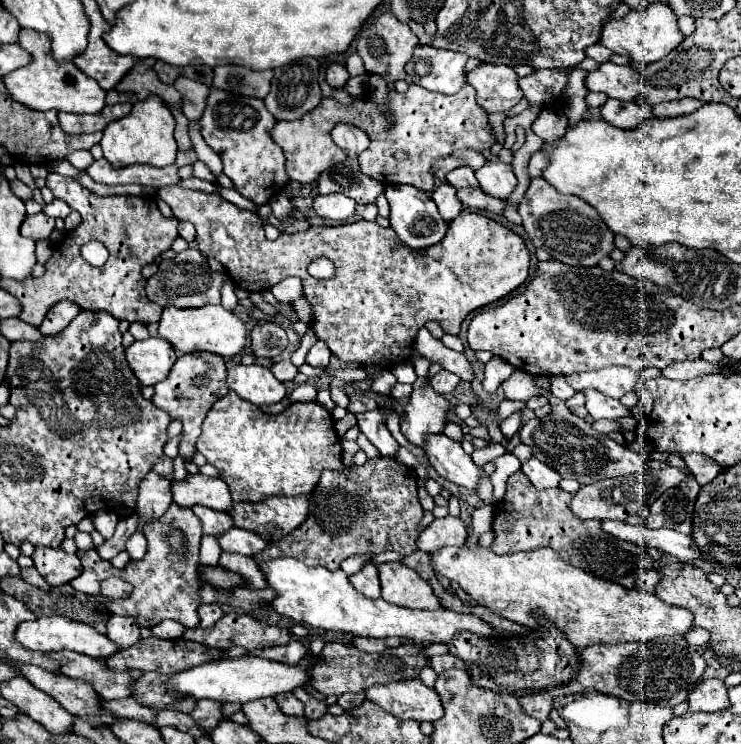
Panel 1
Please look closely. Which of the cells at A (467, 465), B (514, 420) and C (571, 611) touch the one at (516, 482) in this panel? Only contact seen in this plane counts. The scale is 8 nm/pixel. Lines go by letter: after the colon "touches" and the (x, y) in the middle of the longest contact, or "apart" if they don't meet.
A: apart
B: apart
C: touches (566, 563)

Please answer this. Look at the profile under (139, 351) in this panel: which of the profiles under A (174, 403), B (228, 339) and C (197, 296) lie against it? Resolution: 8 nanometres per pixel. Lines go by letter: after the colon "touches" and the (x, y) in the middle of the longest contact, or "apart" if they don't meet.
A: touches (168, 374)
B: touches (167, 341)
C: apart

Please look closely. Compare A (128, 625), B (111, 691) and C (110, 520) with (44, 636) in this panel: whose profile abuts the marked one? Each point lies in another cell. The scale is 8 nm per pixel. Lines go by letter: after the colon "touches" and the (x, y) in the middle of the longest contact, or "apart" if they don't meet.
A: touches (112, 641)
B: touches (89, 656)
C: apart

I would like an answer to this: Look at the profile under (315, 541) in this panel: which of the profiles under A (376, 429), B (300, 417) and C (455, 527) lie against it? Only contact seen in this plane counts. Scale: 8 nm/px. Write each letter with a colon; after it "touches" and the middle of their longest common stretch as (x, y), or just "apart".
A: touches (387, 457)
B: touches (320, 476)
C: touches (416, 541)

